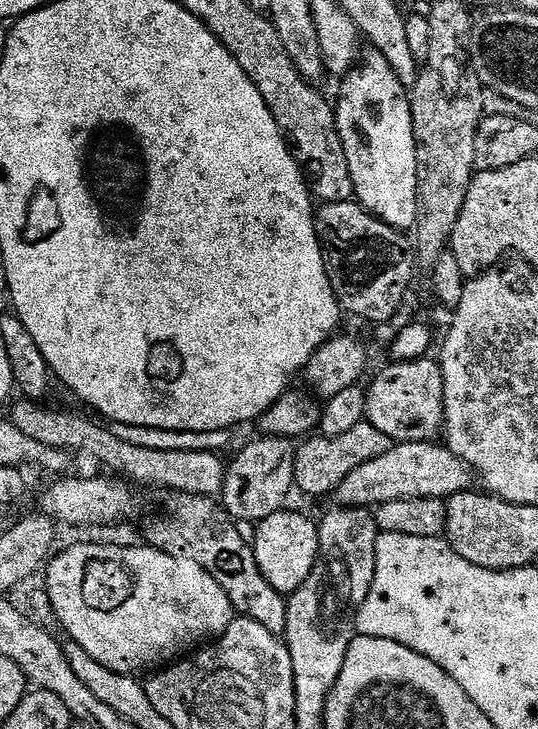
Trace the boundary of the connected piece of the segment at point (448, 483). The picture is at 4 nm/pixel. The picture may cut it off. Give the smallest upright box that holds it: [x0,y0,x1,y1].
[334,443,473,510]

